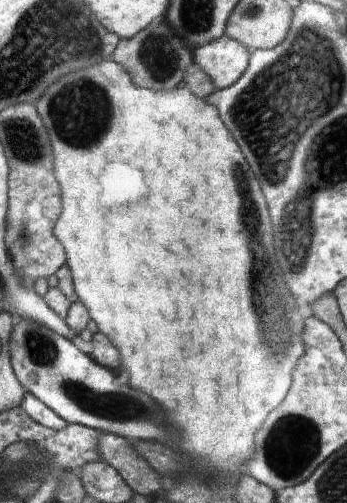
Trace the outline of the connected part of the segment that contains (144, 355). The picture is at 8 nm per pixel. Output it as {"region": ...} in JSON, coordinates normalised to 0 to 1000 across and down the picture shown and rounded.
{"region":[[[308,117],[251,139],[193,145],[193,155],[176,155],[159,163],[159,171],[147,169],[104,209],[159,290],[159,346],[170,346],[187,386],[182,433],[170,437],[170,457],[159,461],[193,489],[193,505],[205,513],[196,523],[210,533],[233,598],[262,612],[262,624],[285,640],[291,656],[308,660],[354,700],[354,720],[378,736],[378,767],[418,775],[493,819],[493,835],[510,843],[527,867],[522,891],[550,899],[562,911],[579,911],[579,926],[597,934],[660,934],[666,946],[683,942],[683,926],[729,903],[729,867],[758,843],[764,827],[824,791],[841,761],[844,730],[882,694],[867,676],[873,628],[862,628],[856,596],[827,573],[787,501],[790,451],[781,449],[775,406],[718,324],[631,235],[622,211],[573,195],[536,171],[487,181],[406,175],[389,163],[386,147],[331,117]]]}

